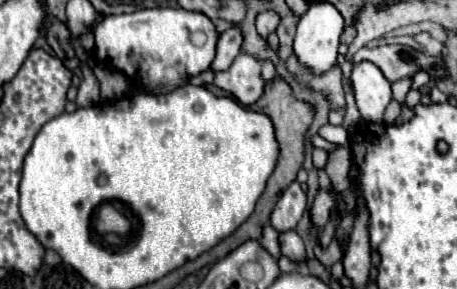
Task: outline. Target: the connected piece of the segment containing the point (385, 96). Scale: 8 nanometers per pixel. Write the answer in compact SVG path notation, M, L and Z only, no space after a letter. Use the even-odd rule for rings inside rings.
M361 62L351 72L357 108L365 122L383 122L385 108L393 100L391 82L373 62Z

